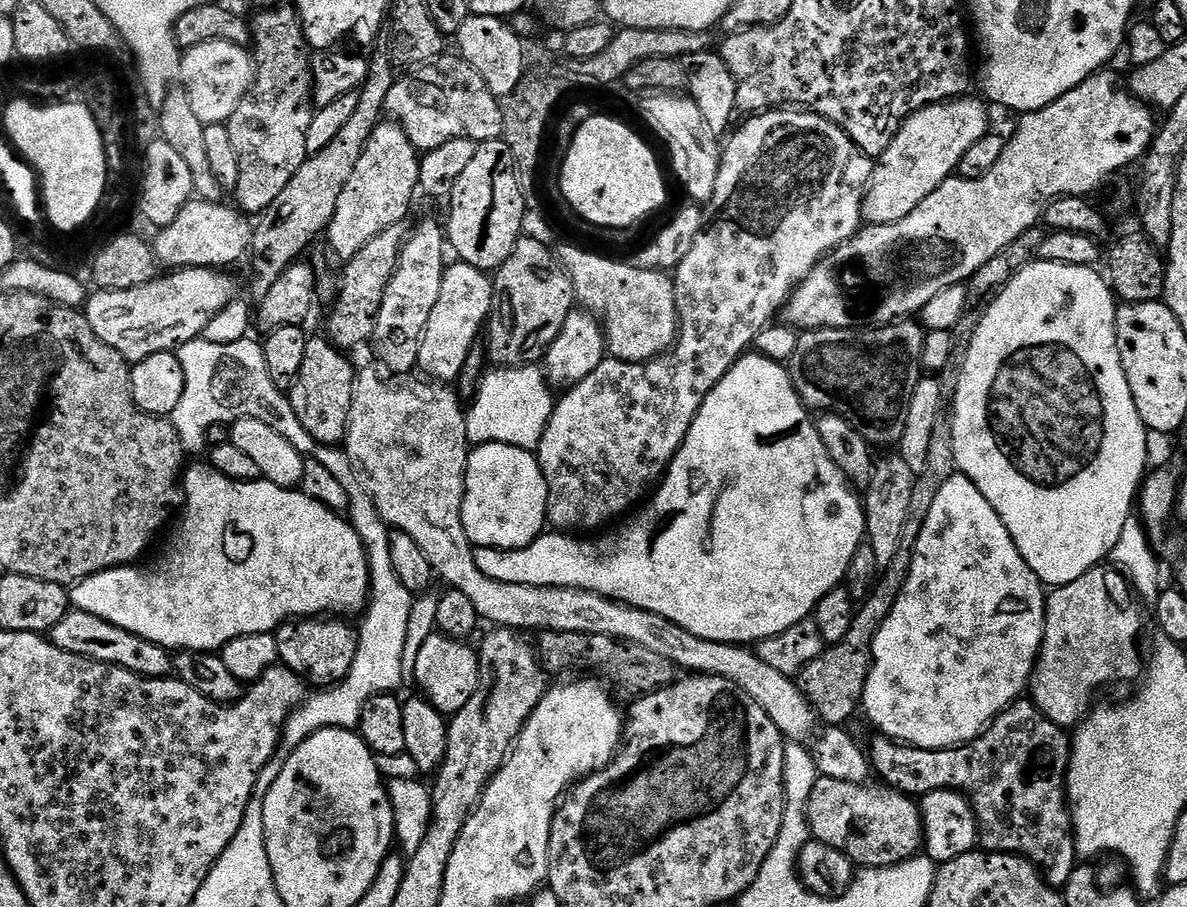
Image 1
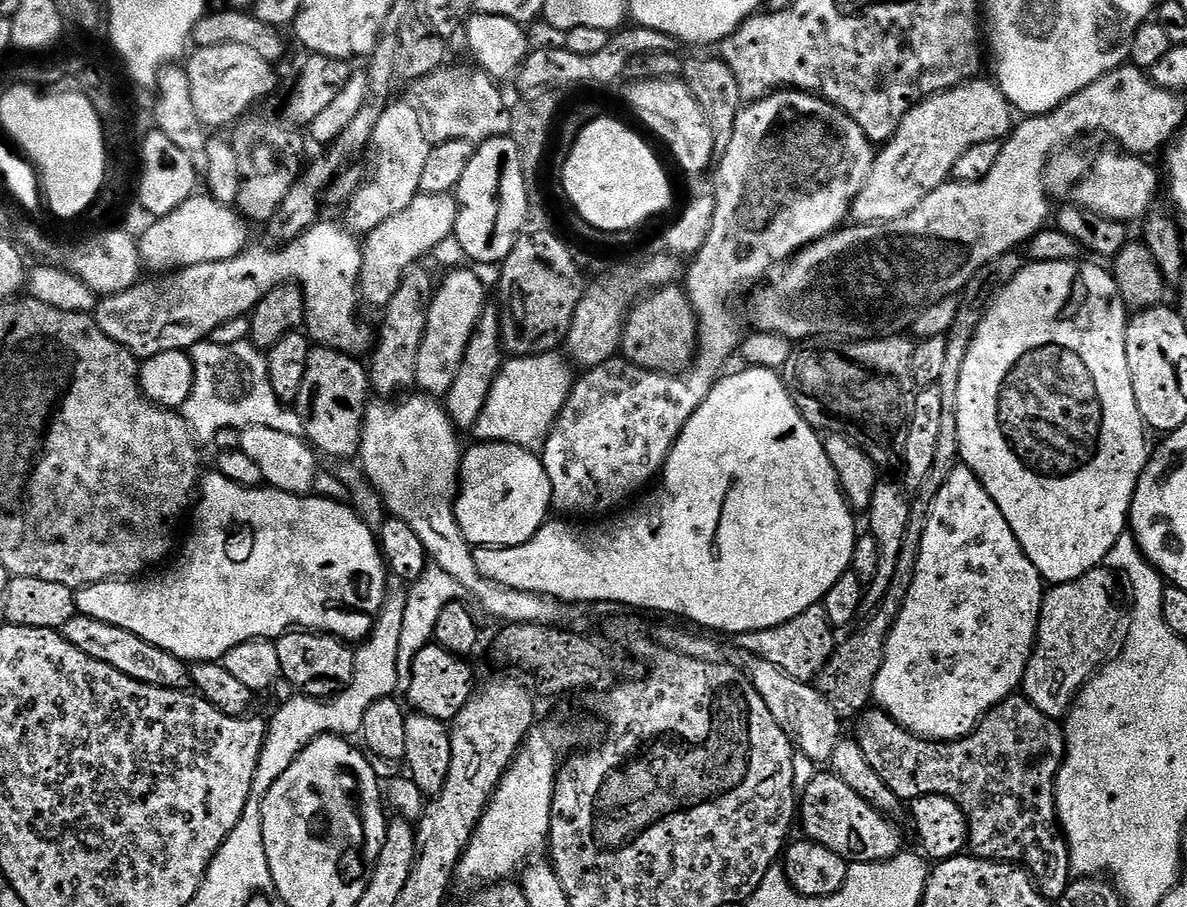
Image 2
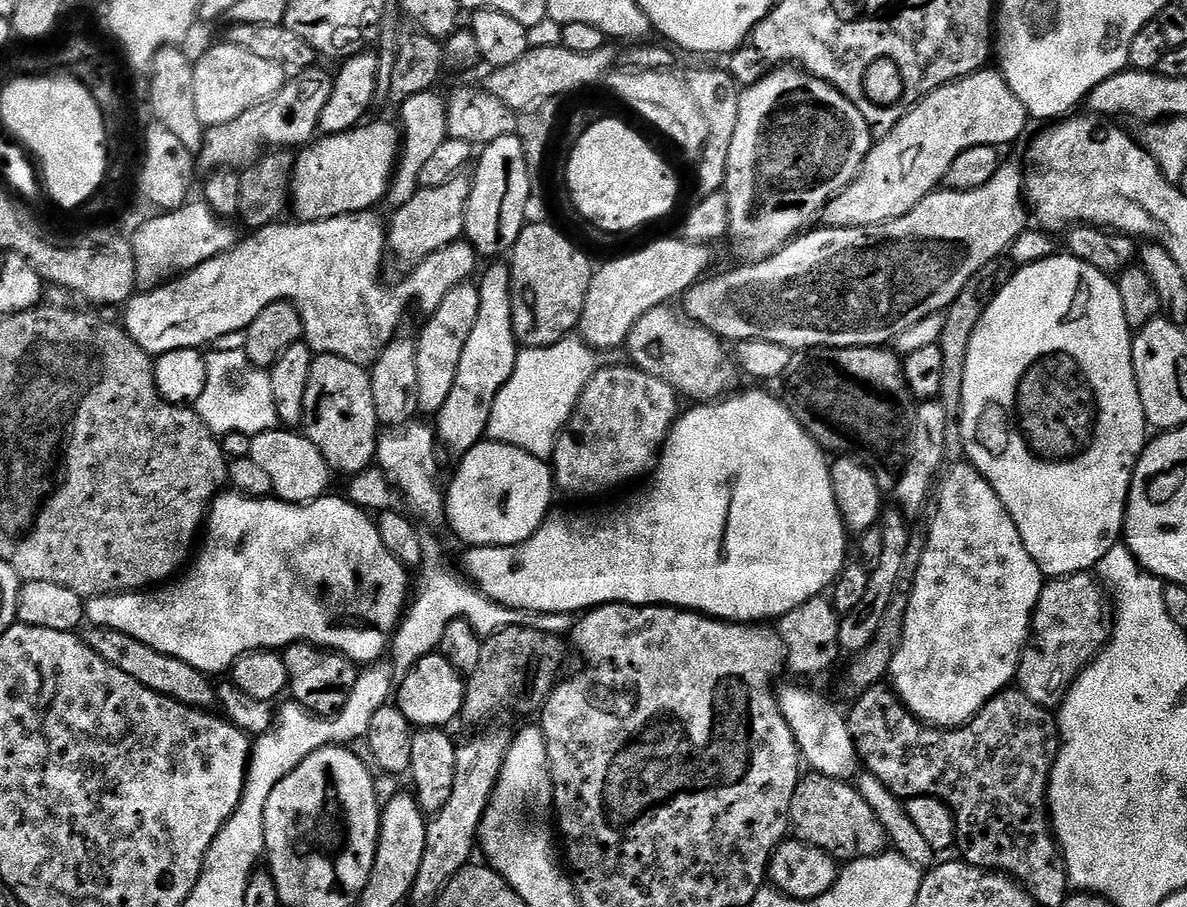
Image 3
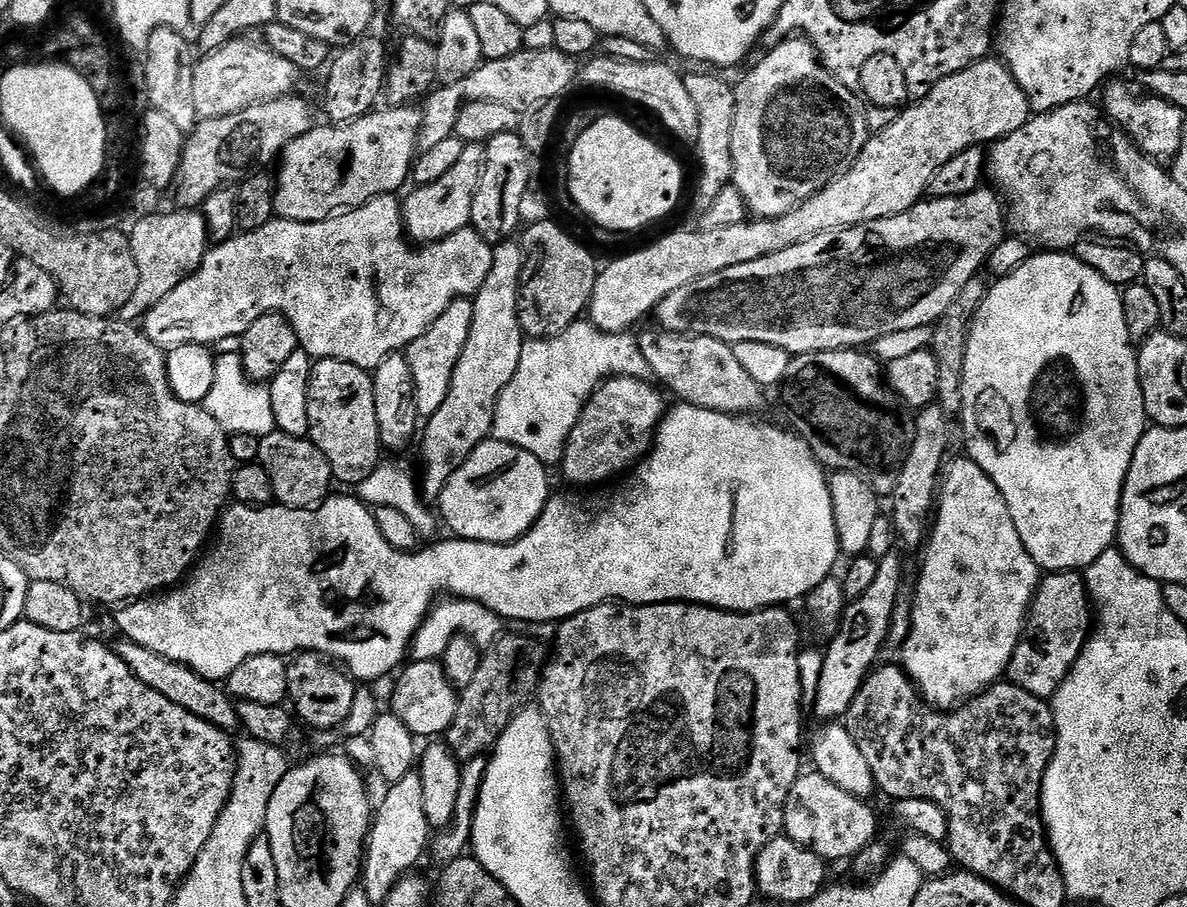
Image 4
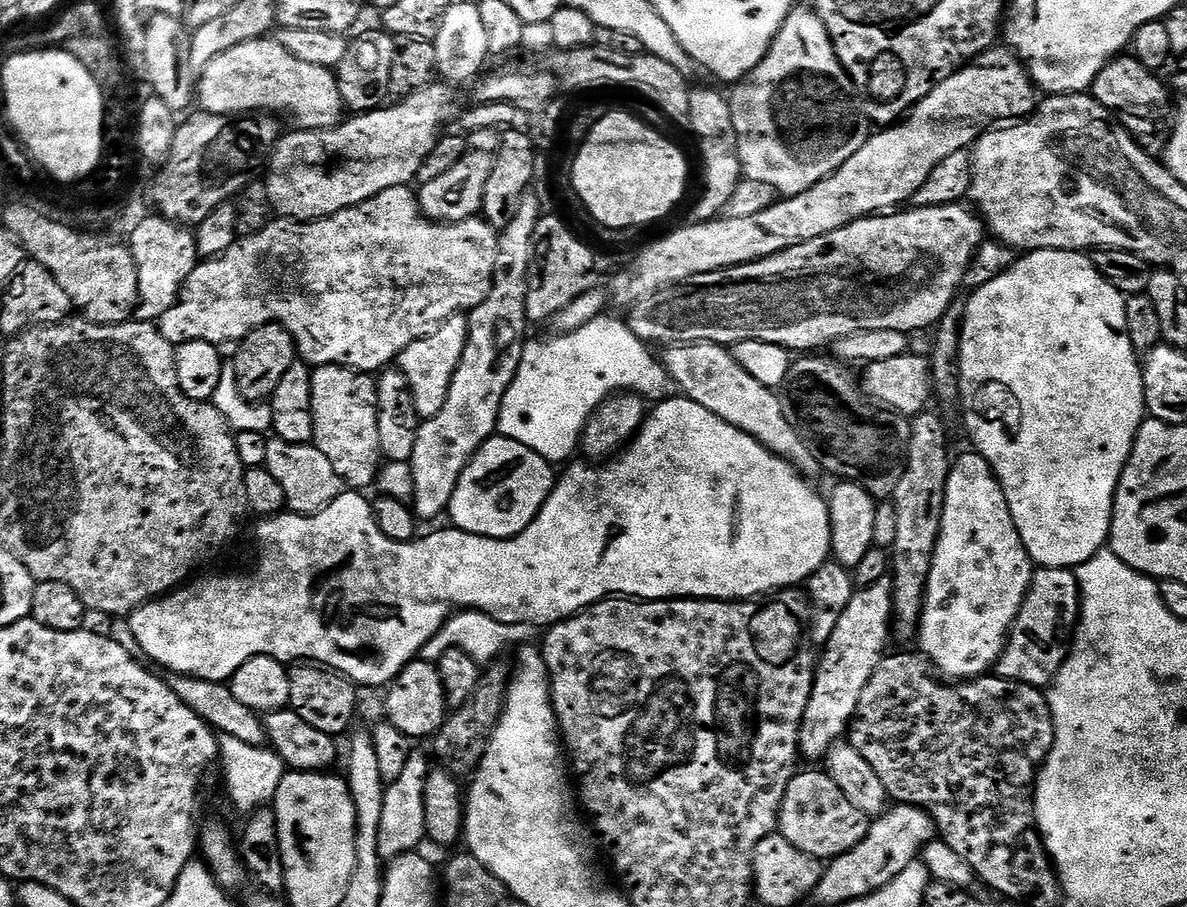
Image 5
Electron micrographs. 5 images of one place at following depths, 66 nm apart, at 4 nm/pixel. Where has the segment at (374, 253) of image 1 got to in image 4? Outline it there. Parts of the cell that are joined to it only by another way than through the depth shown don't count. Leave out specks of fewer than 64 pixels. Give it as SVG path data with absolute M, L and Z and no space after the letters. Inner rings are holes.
M465 144L457 164L443 178L438 178L438 182L413 187L413 192L403 197L404 230L409 241L420 246L432 244L471 225L474 194L482 178L486 152L485 145Z

